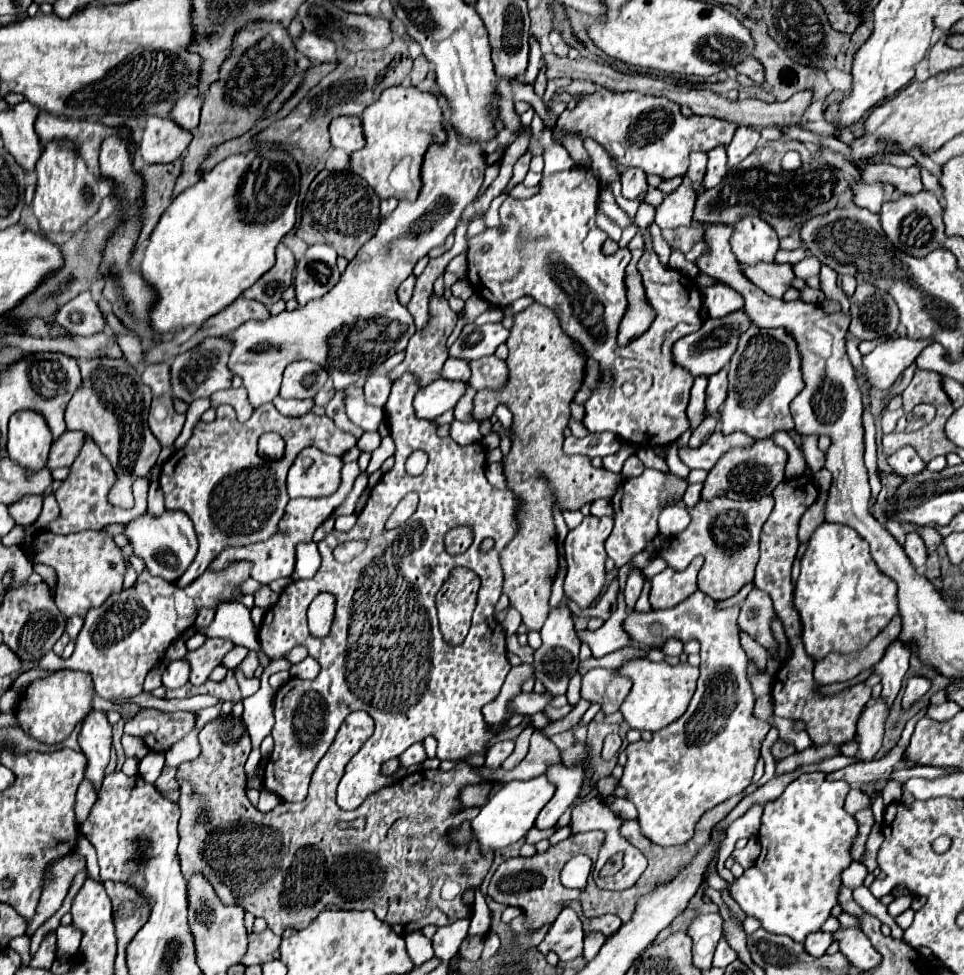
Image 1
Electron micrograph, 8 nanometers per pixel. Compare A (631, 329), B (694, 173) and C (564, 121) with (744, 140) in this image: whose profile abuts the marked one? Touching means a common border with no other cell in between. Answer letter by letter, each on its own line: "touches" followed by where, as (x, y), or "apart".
A: apart
B: apart
C: touches (733, 134)

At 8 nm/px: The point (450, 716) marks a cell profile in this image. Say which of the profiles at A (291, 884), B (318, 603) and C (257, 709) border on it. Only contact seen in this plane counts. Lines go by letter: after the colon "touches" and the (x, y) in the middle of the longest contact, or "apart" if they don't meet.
A: touches (345, 765)
B: touches (333, 618)
C: touches (273, 715)

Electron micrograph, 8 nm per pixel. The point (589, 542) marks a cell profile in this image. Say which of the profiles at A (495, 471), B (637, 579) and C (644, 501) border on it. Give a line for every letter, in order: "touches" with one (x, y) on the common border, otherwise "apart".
A: apart
B: apart
C: touches (607, 537)

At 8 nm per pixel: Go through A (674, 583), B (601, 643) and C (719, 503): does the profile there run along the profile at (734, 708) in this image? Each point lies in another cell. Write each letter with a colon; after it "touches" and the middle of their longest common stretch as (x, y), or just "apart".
A: touches (674, 605)
B: touches (625, 632)
C: touches (707, 594)

